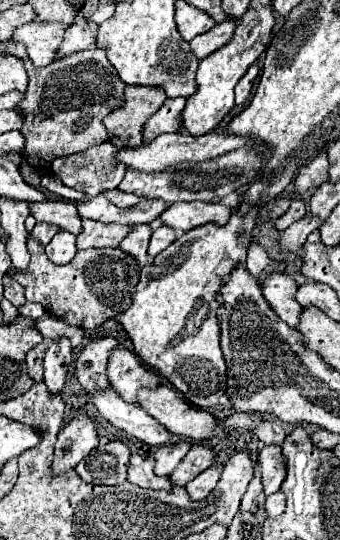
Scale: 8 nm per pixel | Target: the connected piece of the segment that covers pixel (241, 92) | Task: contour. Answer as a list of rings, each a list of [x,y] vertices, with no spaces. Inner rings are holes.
[[[253,63],[253,65],[249,67],[249,71],[243,75],[243,79],[237,83],[234,90],[236,105],[243,105],[243,103],[247,101],[247,97],[249,97],[249,93],[251,93],[251,87],[253,87],[253,81],[255,81],[257,73],[259,73],[259,67],[257,67],[257,63]]]

